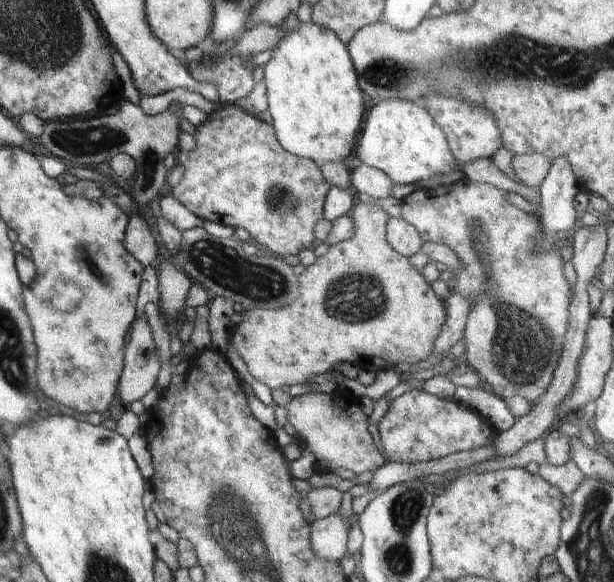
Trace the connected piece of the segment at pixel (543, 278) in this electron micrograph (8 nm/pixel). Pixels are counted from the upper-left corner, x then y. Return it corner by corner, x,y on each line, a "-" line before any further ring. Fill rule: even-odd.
468,178
438,189
420,186
406,195
400,204
401,219
418,231
423,243
445,244
458,255
462,263
462,267
454,271
450,284
452,294
458,293
470,299
470,313
466,319
461,350
466,351
470,365
489,390
502,400
519,395
536,403
552,382
568,327
568,305
572,290
564,277
564,261
558,249
568,241
567,238
557,241
557,247
548,251
536,251
534,247
540,235
539,216
525,212
523,206
512,205
502,189

